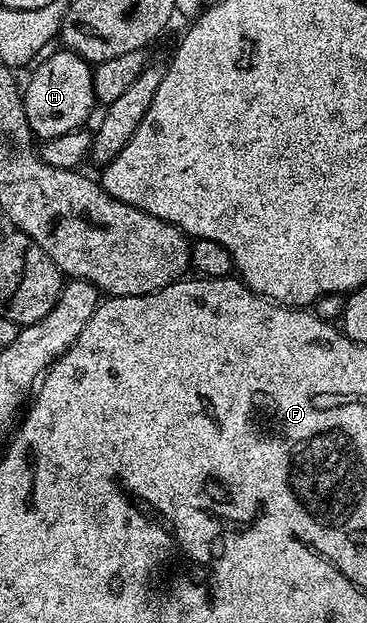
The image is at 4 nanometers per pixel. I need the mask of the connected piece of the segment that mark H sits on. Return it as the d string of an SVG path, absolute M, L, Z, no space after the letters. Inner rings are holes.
M58 51L48 60L40 59L34 65L35 73L22 89L23 105L29 118L29 126L40 141L80 131L86 125L83 123L90 118L91 111L97 108L92 65L73 51Z

